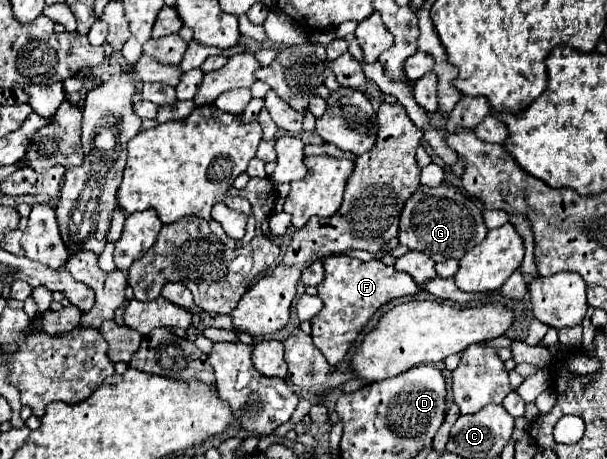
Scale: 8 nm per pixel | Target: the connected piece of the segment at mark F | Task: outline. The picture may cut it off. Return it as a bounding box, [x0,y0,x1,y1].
[311,254,419,366]

